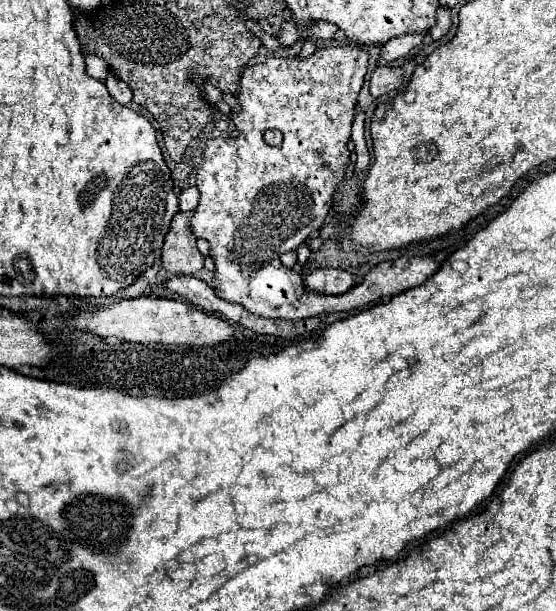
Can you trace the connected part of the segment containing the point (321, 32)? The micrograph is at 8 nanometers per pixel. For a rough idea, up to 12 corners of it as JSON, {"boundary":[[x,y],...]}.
{"boundary":[[327,21],[311,23],[311,33],[333,39],[337,27]]}

